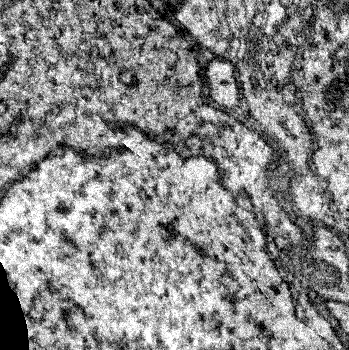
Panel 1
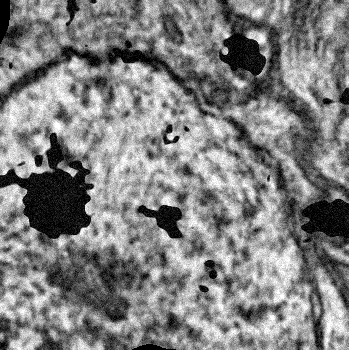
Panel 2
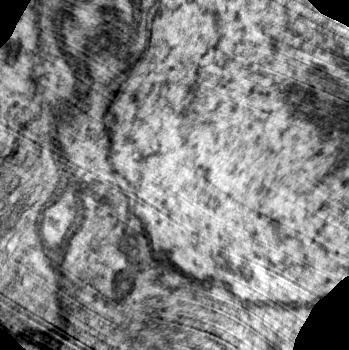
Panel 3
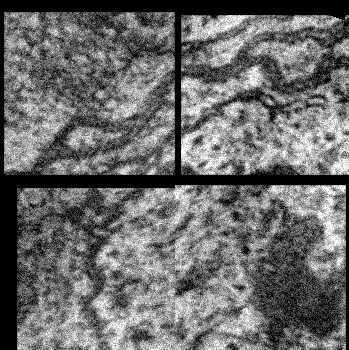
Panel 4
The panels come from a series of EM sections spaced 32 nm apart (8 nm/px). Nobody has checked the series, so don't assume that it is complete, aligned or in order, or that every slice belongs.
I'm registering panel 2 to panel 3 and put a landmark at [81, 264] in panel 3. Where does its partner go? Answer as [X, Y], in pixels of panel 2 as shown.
[215, 36]

